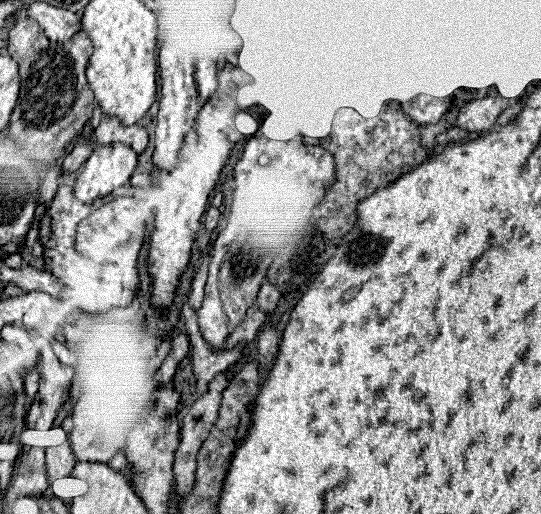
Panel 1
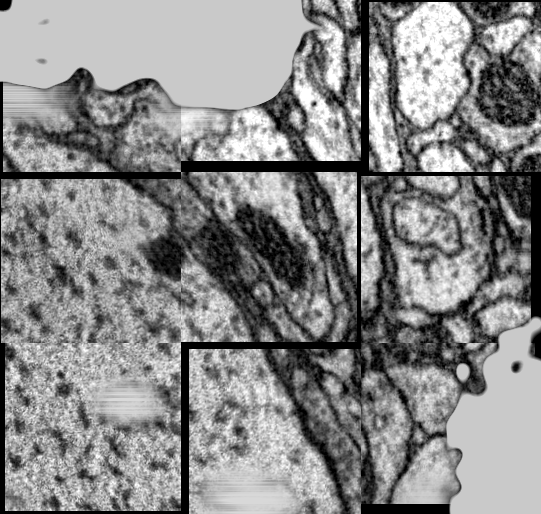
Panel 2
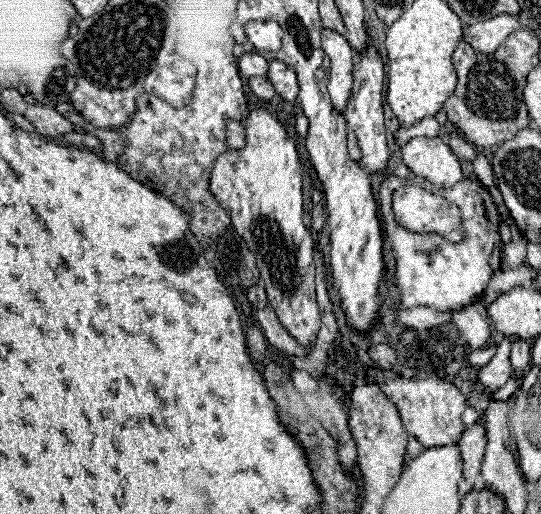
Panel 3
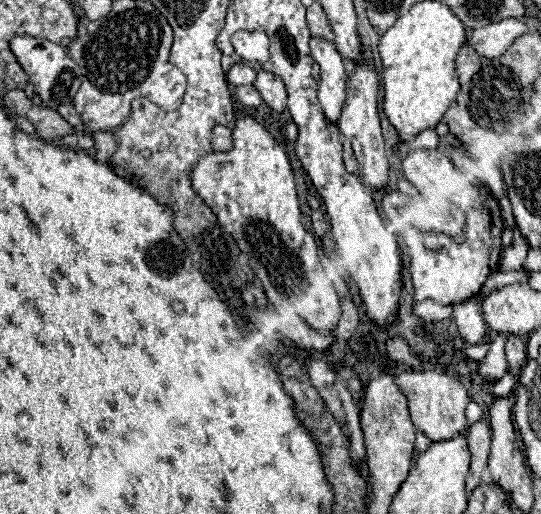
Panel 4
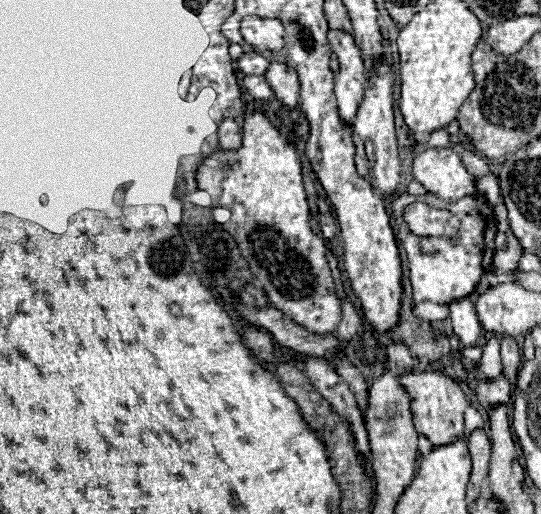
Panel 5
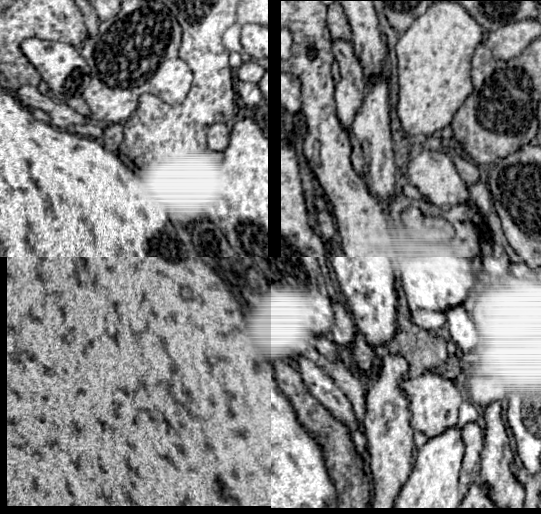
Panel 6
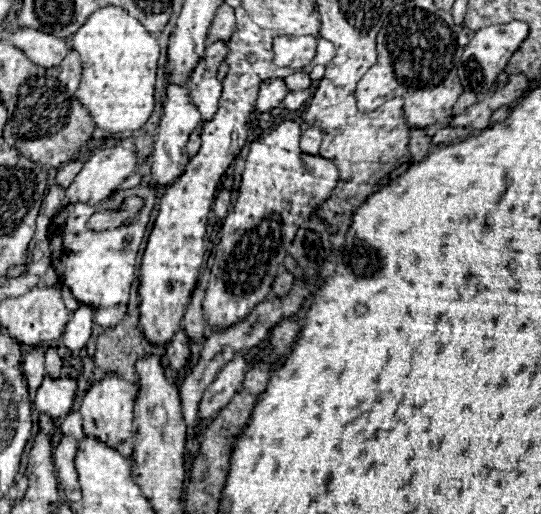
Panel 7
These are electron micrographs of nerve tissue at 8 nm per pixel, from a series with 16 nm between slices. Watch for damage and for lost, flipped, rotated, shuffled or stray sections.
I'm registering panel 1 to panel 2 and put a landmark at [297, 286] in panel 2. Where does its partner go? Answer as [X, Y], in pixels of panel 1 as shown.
[234, 288]

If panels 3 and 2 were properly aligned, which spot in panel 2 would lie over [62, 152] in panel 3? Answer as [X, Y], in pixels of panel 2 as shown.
[63, 150]

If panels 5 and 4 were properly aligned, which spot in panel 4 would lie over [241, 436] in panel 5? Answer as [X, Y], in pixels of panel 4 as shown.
[235, 426]

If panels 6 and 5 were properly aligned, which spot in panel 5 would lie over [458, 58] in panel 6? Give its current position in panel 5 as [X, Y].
[459, 52]

